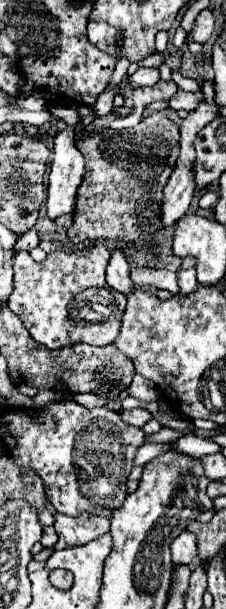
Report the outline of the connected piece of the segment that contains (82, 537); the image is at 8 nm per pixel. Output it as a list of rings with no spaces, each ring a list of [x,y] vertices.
[[[57,514],[57,526],[61,526],[61,530],[59,530],[59,542],[53,546],[53,550],[83,546],[109,532],[107,518],[89,516],[89,514],[83,514],[79,518],[65,518],[65,514]]]

